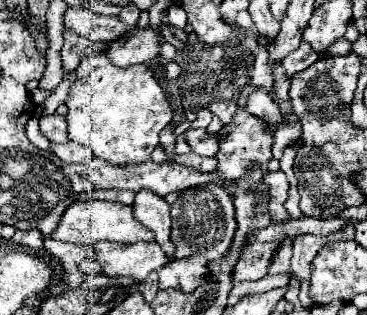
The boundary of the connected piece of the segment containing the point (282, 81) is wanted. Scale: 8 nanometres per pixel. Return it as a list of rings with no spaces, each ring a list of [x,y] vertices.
[[[282,63],[272,65],[272,75],[274,75],[274,87],[272,87],[272,99],[280,105],[284,101],[290,101],[288,91],[290,91],[290,79],[286,77],[286,73],[282,71]]]

